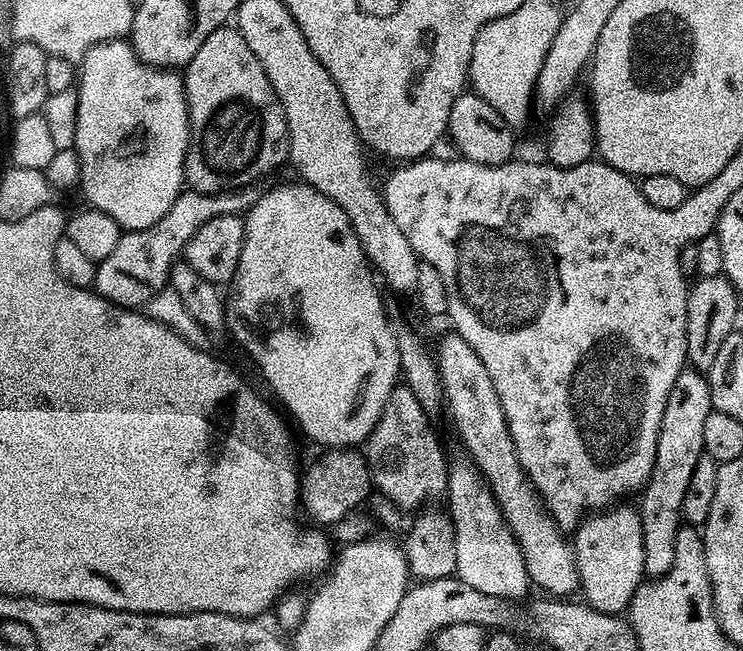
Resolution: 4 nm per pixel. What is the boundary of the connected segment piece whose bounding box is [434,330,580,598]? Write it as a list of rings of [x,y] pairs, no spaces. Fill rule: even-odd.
[[[454,330],[444,336],[434,348],[434,367],[440,373],[440,384],[444,388],[446,412],[452,415],[452,424],[469,452],[471,463],[484,477],[485,484],[492,491],[492,497],[500,508],[500,513],[514,534],[524,555],[528,579],[541,588],[541,593],[552,598],[568,598],[580,587],[576,569],[576,553],[573,545],[568,544],[560,528],[553,522],[547,508],[540,503],[536,489],[528,481],[528,475],[518,462],[516,447],[510,438],[502,402],[498,402],[498,390],[482,366],[482,358],[470,350],[466,342]]]

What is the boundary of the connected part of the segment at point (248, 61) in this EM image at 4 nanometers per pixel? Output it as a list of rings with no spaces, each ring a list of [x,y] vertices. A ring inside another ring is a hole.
[[[225,26],[214,30],[206,42],[202,42],[202,47],[198,49],[198,54],[190,58],[190,62],[182,69],[182,79],[184,81],[184,100],[188,104],[188,153],[184,163],[184,178],[187,187],[194,192],[233,192],[235,188],[247,188],[255,185],[259,176],[264,176],[267,172],[272,172],[280,163],[288,160],[288,127],[284,111],[280,105],[280,99],[274,94],[270,86],[270,78],[266,78],[266,70],[262,70],[262,62],[254,58],[254,50],[246,46],[246,38],[235,27]]]

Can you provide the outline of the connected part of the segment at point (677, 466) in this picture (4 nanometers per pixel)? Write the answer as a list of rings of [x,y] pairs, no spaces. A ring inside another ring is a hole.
[[[695,370],[680,372],[678,382],[674,382],[673,388],[670,389],[670,398],[666,398],[666,410],[662,410],[654,466],[639,497],[645,577],[657,578],[666,574],[666,570],[670,570],[674,560],[674,538],[682,526],[686,490],[690,490],[694,466],[698,466],[701,456],[705,455],[702,426],[706,426],[706,418],[710,418],[712,411],[707,375]]]

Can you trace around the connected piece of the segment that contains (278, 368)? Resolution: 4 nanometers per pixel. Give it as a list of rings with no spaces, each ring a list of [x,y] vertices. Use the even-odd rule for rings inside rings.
[[[295,183],[280,184],[277,188],[270,189],[265,196],[264,193],[257,195],[255,204],[248,209],[243,217],[242,258],[238,258],[238,270],[230,285],[232,297],[227,297],[226,300],[226,328],[229,333],[232,331],[233,338],[252,355],[252,360],[260,367],[265,382],[272,387],[273,394],[284,403],[283,411],[289,417],[292,415],[300,423],[301,430],[314,443],[324,444],[320,446],[325,449],[360,446],[367,441],[368,435],[374,430],[374,426],[382,414],[382,406],[386,406],[386,398],[390,398],[390,394],[401,379],[394,324],[393,321],[388,321],[388,316],[384,313],[384,304],[380,301],[379,290],[376,289],[377,277],[350,226],[350,218],[346,218],[342,206],[338,206],[333,200],[326,198],[326,194],[322,194],[311,184]]]

